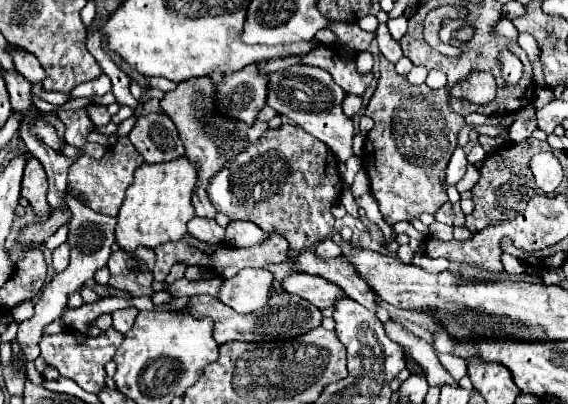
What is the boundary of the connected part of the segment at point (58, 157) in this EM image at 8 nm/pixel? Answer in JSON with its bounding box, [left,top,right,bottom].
[18,113,82,209]

